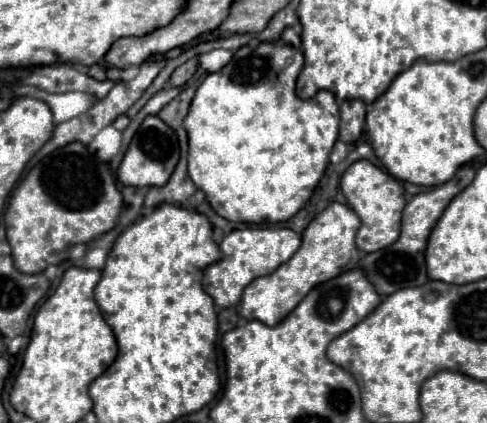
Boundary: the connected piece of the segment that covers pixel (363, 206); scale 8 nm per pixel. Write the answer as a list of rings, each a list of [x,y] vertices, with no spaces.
[[[359,160],[347,168],[341,178],[341,190],[349,206],[361,218],[361,228],[357,232],[357,248],[363,252],[377,252],[391,246],[401,232],[401,212],[405,208],[405,188],[391,174],[383,172],[369,160]]]

